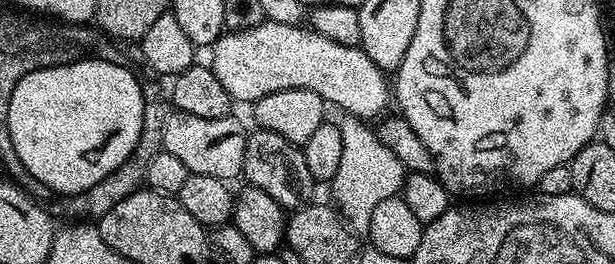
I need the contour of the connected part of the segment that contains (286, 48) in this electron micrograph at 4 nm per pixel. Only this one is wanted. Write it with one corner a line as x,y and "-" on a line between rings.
264,21
244,31
227,30
214,42
212,54
214,75
239,104
253,104
254,100
280,89
312,89
331,108
339,107
346,111
342,113
356,119
374,121
392,103
387,76
361,47
336,45
336,41
328,41
328,37
306,25
293,27

